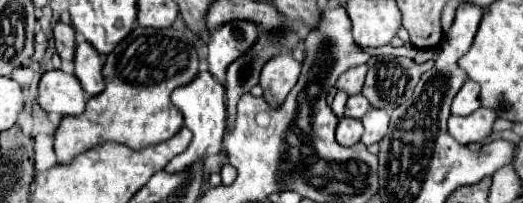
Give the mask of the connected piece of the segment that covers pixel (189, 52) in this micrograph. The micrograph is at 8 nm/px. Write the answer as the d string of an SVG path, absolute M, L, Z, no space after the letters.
M137 26L121 44L117 44L115 52L107 56L103 66L105 76L105 92L87 102L87 108L81 116L65 116L61 126L55 132L55 154L59 164L69 164L77 154L101 144L101 142L121 142L135 150L145 146L155 146L167 138L171 138L183 126L183 114L171 102L171 92L179 86L189 84L199 74L199 58L193 46L193 38L189 32L181 32L175 28L141 28Z

